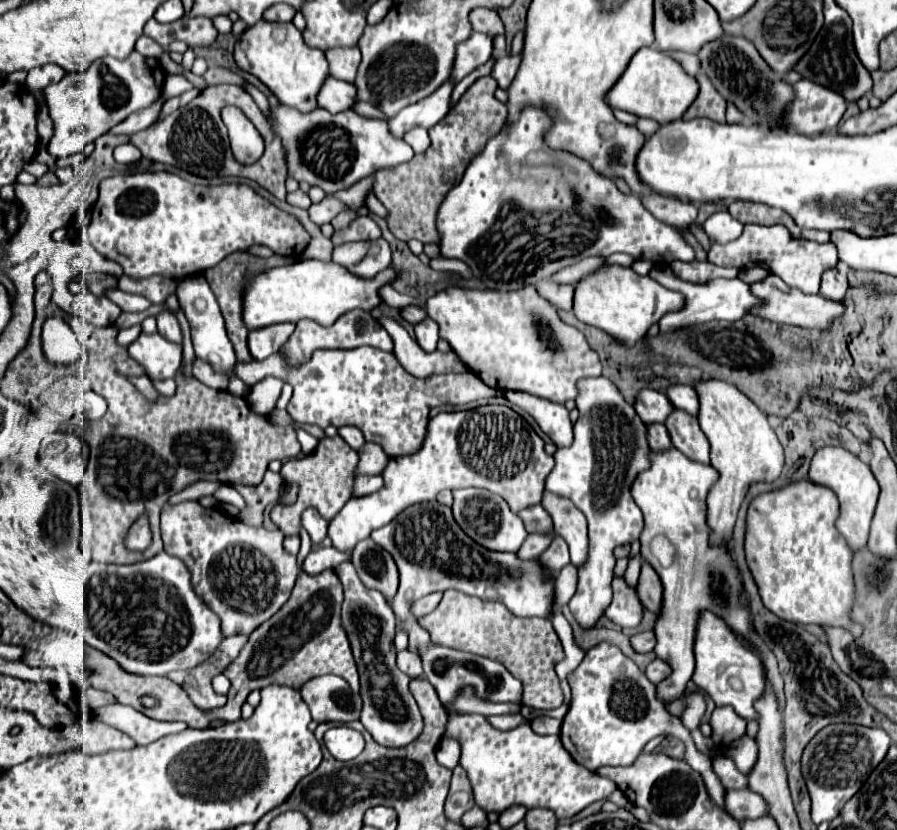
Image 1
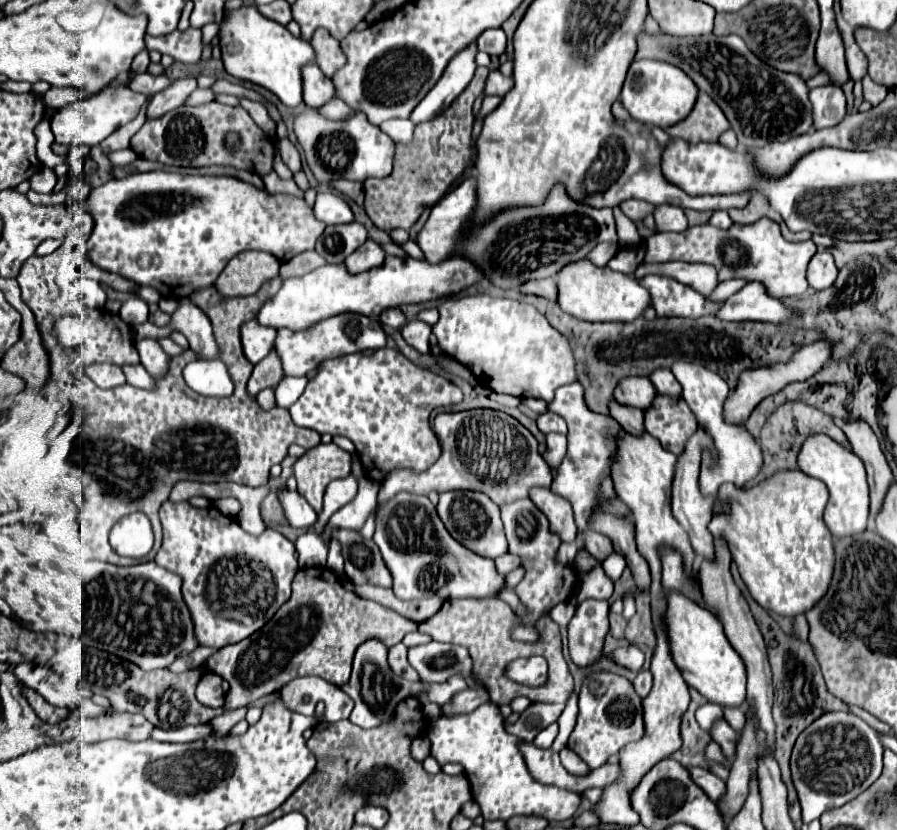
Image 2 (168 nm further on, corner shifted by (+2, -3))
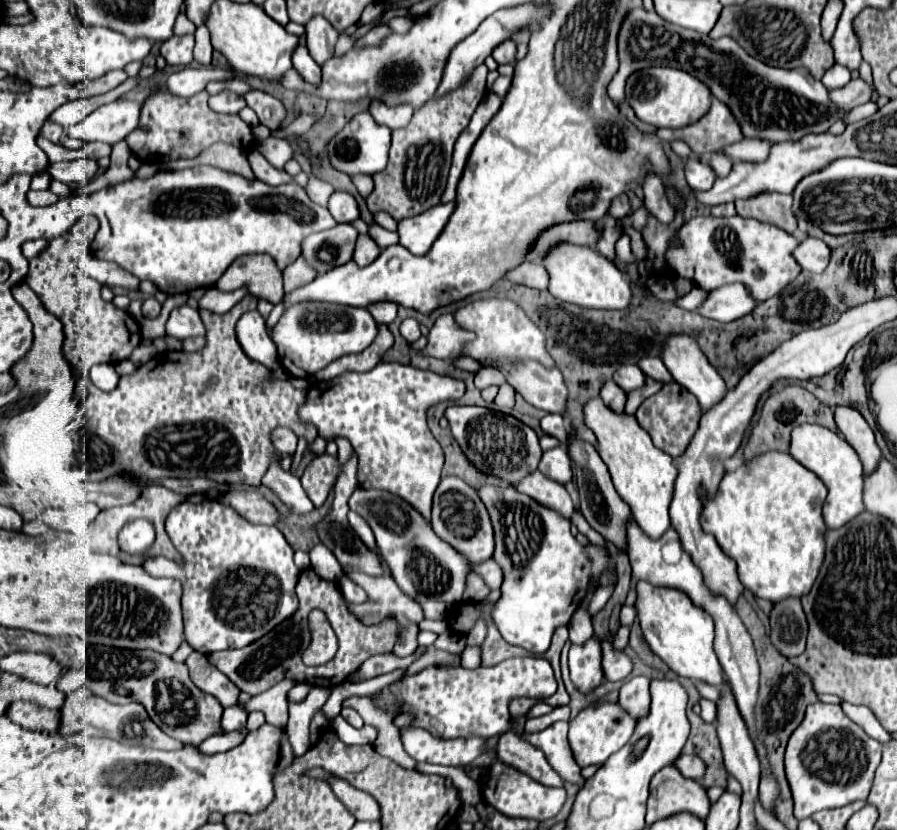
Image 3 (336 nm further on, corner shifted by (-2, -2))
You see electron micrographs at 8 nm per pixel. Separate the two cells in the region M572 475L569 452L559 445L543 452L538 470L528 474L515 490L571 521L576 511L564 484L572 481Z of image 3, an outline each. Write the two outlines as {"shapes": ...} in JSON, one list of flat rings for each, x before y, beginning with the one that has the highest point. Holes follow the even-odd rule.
{"shapes":[[[560,445,547,452,544,451,538,465,538,471,542,472,550,480,559,482,562,485,572,481,573,471,571,469,569,452]],[[538,470,528,474,515,490,518,490,521,494,526,494,529,498,536,500,542,506,546,506,546,508,560,514,567,520,571,521,576,513,573,501,564,485,550,480]]]}

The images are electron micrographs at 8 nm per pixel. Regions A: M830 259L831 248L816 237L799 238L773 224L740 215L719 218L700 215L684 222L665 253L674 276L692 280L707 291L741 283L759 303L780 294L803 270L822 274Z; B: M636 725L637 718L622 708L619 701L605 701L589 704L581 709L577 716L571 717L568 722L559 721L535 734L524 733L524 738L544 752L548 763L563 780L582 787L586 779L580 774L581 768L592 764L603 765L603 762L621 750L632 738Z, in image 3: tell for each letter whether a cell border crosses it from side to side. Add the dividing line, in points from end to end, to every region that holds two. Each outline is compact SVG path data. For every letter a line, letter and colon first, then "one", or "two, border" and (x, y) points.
A: two, border (801, 238), (792, 255), (803, 269)
B: two, border (568, 722), (566, 739), (572, 757), (581, 767)

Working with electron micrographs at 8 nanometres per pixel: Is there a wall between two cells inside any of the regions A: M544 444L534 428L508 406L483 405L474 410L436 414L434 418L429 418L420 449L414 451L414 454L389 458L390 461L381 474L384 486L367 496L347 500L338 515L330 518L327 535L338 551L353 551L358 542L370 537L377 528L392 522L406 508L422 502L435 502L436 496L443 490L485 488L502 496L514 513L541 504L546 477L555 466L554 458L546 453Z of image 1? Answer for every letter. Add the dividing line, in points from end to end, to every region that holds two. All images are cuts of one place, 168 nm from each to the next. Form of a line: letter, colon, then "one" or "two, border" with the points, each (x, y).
A: one

